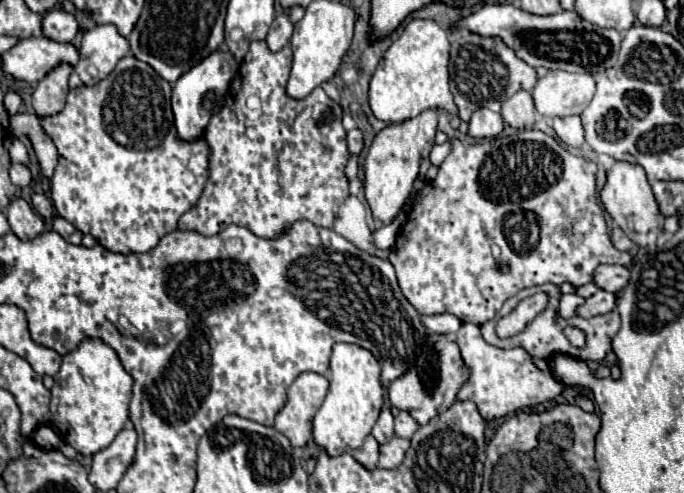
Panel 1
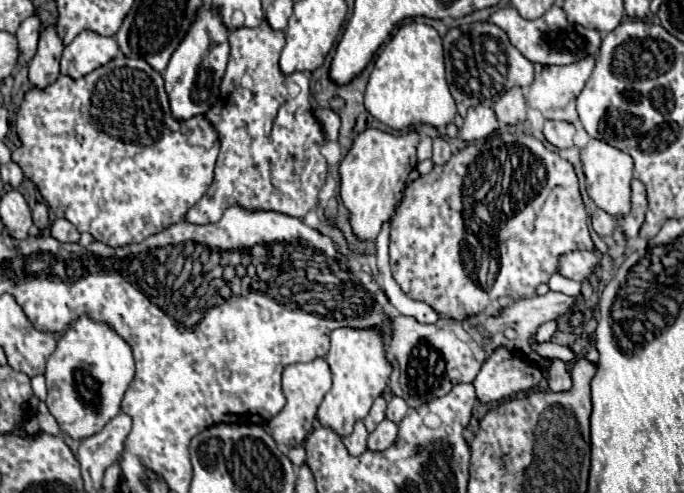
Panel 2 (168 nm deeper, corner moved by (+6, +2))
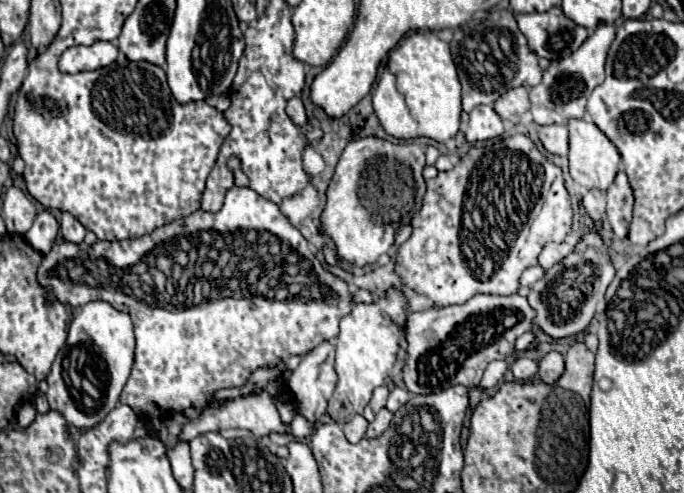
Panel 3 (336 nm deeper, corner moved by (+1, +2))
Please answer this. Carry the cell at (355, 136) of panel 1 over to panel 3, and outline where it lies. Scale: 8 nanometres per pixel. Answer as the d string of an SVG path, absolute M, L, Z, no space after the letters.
M292 97L286 105L286 115L296 123L296 125L304 125L306 123L306 113L304 113L304 105L300 97Z

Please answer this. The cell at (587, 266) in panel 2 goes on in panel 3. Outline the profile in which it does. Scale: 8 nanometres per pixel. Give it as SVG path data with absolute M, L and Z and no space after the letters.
M546 243L542 247L542 253L538 255L538 265L542 269L550 269L554 263L562 261L572 251L572 245L568 243Z

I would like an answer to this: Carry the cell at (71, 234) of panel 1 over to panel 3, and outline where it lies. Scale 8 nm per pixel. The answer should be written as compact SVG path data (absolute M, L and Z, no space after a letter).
M62 213L62 221L60 221L60 231L62 231L62 237L70 243L82 243L84 241L84 235L86 235L86 227L70 213Z

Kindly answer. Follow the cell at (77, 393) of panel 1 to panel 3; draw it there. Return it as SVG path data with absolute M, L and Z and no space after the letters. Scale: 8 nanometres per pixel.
M90 301L86 303L78 315L72 319L68 327L68 339L64 347L58 351L58 357L54 359L52 371L48 375L48 403L54 411L62 413L64 419L80 429L90 429L98 425L116 405L118 397L122 393L122 387L126 385L126 379L130 377L130 369L134 363L134 331L132 331L132 321L128 313L116 311L110 303L106 301Z

